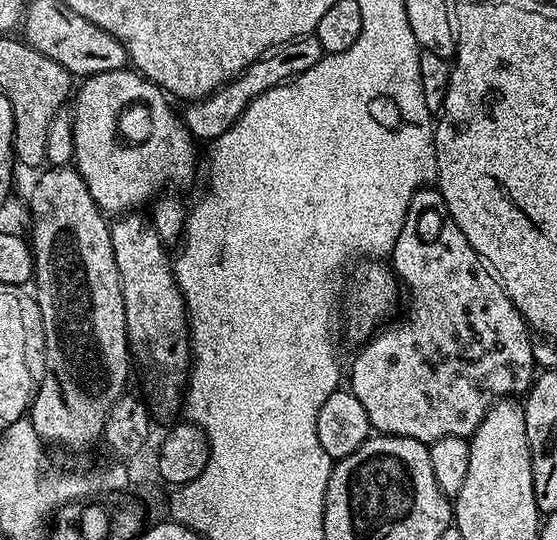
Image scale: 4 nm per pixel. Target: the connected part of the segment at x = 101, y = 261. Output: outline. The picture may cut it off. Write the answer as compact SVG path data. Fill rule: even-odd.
M50 167L33 187L28 199L30 209L30 246L33 256L34 298L39 305L44 331L44 370L36 397L32 400L30 418L38 437L45 444L57 443L80 451L99 440L110 409L125 394L128 383L130 344L122 301L118 265L114 261L111 226L90 196L89 187L75 168Z

